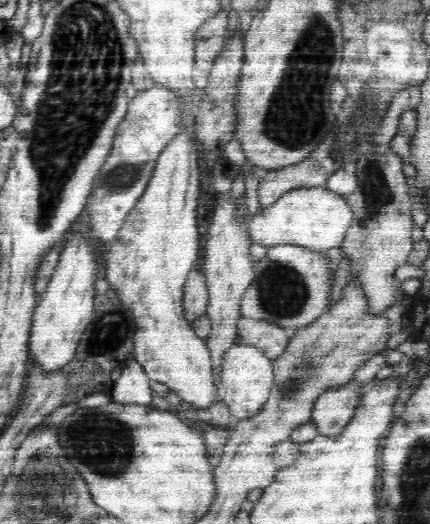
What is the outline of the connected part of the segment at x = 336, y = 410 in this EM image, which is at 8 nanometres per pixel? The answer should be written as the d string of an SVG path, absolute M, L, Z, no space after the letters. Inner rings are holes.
M351 382L336 389L325 391L313 405L311 423L315 424L320 436L337 437L353 420L363 391Z

